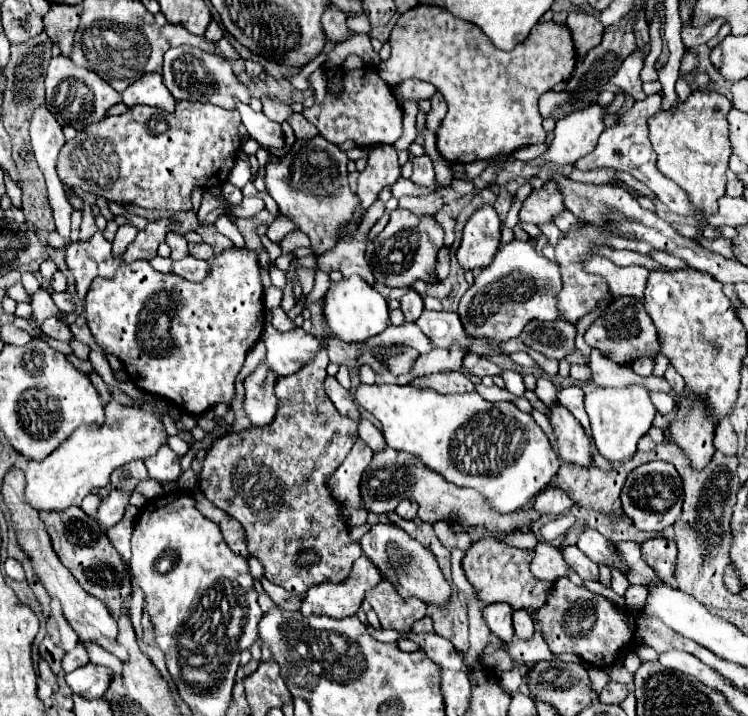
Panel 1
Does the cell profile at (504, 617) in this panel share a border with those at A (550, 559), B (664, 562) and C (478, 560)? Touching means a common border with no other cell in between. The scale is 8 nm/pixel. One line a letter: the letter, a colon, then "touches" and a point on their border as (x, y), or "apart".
A: apart
B: apart
C: touches (500, 602)

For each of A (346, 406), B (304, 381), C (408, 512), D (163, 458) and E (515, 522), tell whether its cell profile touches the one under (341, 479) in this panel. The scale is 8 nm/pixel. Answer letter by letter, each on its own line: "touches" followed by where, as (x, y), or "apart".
A: apart
B: touches (335, 470)
C: apart
D: apart
E: touches (361, 478)

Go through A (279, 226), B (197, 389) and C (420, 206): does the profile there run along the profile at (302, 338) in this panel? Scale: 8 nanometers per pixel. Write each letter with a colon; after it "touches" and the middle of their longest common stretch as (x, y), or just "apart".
A: apart
B: touches (263, 329)
C: apart

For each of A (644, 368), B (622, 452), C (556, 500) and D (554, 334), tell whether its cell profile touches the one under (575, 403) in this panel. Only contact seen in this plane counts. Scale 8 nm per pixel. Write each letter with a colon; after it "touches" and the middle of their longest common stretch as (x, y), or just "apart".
A: apart
B: touches (587, 413)
C: apart
D: apart

